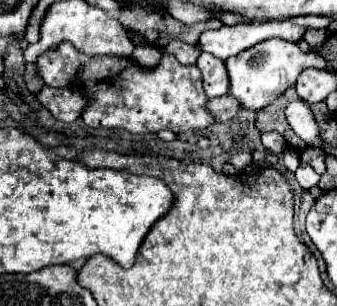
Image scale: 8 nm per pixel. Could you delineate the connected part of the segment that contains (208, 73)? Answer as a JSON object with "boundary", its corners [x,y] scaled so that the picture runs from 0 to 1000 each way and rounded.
{"boundary":[[[599,173],[582,212],[599,232],[605,291],[623,324],[677,304],[677,232],[665,225],[665,199],[653,199],[647,186],[629,186],[623,173]]]}

